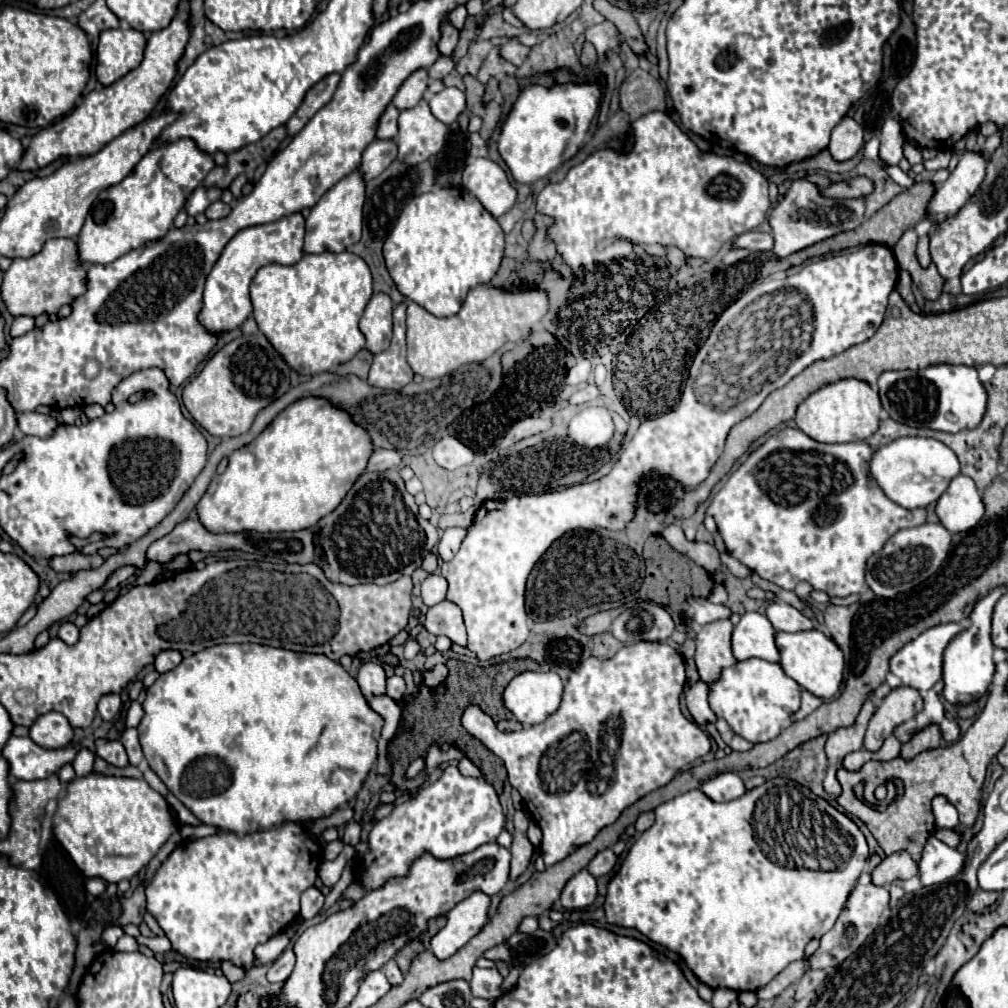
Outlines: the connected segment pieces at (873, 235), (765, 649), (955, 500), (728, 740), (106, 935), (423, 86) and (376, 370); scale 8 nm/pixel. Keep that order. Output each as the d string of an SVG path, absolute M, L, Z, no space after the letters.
M917 182L913 184L909 190L897 194L889 204L885 204L877 214L873 214L869 220L865 220L857 230L851 230L851 232L845 232L845 234L837 234L833 238L827 238L823 242L817 242L805 250L799 250L797 254L793 254L791 258L787 258L791 264L789 266L797 266L797 264L803 264L807 258L817 258L817 256L823 256L823 254L829 254L829 252L837 252L837 250L843 250L843 248L851 248L851 246L865 246L865 244L881 244L881 246L889 246L893 248L895 242L901 238L901 234L909 228L913 228L917 222L921 222L925 218L925 206L927 202L931 200L935 188L931 182Z
M747 612L733 628L733 656L737 660L763 658L779 662L779 650L775 646L775 630L761 612Z
M957 474L951 480L949 488L941 494L935 506L935 514L939 516L941 524L953 534L977 526L977 522L983 518L983 512L985 506L975 482L965 474Z
M721 732L721 738L723 738L725 744L731 746L733 750L751 750L751 748L753 748L751 742L745 742L745 738L739 738L739 736L733 734L733 732Z
M113 924L113 926L107 926L102 933L102 941L104 945L109 948L114 948L118 939L124 934L122 927Z
M425 68L415 70L415 72L401 84L401 88L397 90L397 94L393 96L393 104L395 104L399 110L417 106L417 102L423 98L423 94L425 94L425 90L427 90L427 84L429 84L427 70L425 70Z
M405 304L393 310L393 340L391 346L373 358L367 382L385 390L401 390L413 382L413 370L405 358Z

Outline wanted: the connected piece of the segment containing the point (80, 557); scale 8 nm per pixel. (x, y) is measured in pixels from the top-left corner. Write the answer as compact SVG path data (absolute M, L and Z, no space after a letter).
M67 554L67 556L53 556L49 558L49 566L57 572L69 572L75 574L83 568L97 568L103 564L101 556L87 556L87 554Z

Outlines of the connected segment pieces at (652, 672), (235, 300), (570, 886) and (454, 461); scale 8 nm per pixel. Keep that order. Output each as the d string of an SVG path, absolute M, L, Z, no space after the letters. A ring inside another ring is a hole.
M635 642L635 644L641 644L641 646L625 646L621 648L613 658L609 660L601 660L601 658L587 658L585 662L581 662L581 666L577 666L577 670L571 672L569 676L569 682L565 684L565 690L563 690L563 700L561 700L561 706L559 710L549 716L545 722L537 724L537 726L529 726L529 728L523 728L519 732L499 732L495 722L483 712L479 710L477 706L469 706L461 718L463 722L463 728L475 736L475 738L481 738L481 742L495 754L503 760L505 768L507 768L507 780L509 784L521 794L521 798L525 803L525 807L533 820L539 824L542 832L542 841L540 844L540 850L542 858L546 866L552 866L564 858L566 858L575 848L582 846L593 840L593 836L607 824L615 822L619 818L619 814L629 808L633 802L637 802L639 798L643 798L645 794L669 784L673 780L673 776L685 766L685 764L691 764L693 760L705 756L709 750L711 750L711 742L709 742L709 736L691 720L687 720L683 714L681 714L681 708L679 708L679 700L681 700L681 694L683 694L683 686L685 686L685 662L683 662L683 656L673 650L669 644L663 644L663 642Z
M297 212L277 222L249 226L239 230L229 244L223 248L221 256L213 264L205 280L203 292L203 306L199 310L199 322L209 334L223 334L231 332L241 326L247 316L253 312L251 298L249 298L249 284L255 272L267 264L297 264L303 256L303 236L305 236L305 218Z
M581 870L565 884L561 892L561 904L569 910L581 910L593 904L595 896L597 896L595 878L587 870Z
M451 435L441 438L433 446L433 458L435 458L435 462L439 466L447 468L447 470L457 470L457 468L461 468L465 464L471 464L473 456L475 454L465 444L461 444L457 438L453 438ZM443 452L445 452L445 456L443 456Z

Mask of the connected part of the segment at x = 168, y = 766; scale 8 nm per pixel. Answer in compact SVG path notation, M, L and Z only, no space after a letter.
M221 644L221 646L201 650L197 654L191 654L189 658L183 658L183 662L177 668L161 674L155 680L155 684L151 688L147 688L147 698L143 702L143 710L145 710L145 714L143 714L137 730L139 730L143 754L149 760L149 766L167 784L167 788L203 824L219 826L221 830L227 830L233 834L257 832L263 828L277 826L281 822L317 820L317 818L329 816L341 804L347 804L351 798L355 798L355 794L353 794L353 766L357 766L357 790L359 790L365 776L373 768L375 758L377 758L377 740L379 740L381 726L383 726L383 718L367 706L367 702L363 700L363 696L359 692L355 678L351 678L339 662L333 662L331 658L327 658L323 654L305 654L305 652L271 648L271 646L263 646L263 644Z

